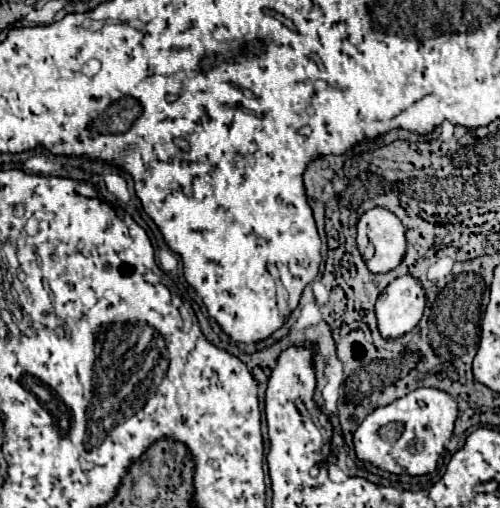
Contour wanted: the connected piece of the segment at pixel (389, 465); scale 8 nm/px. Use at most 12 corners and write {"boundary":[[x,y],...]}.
{"boundary":[[430,387],[374,409],[356,457],[388,473],[432,473],[458,407]]}

